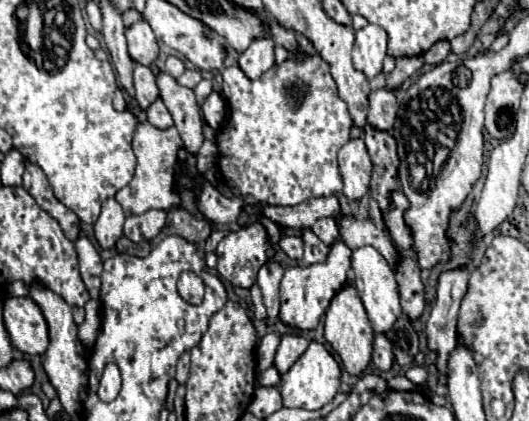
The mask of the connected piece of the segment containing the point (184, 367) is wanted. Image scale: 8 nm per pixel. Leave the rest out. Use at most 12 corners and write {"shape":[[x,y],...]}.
{"shape":[[185,352],[176,365],[175,379],[186,383],[190,371],[190,354]]}

